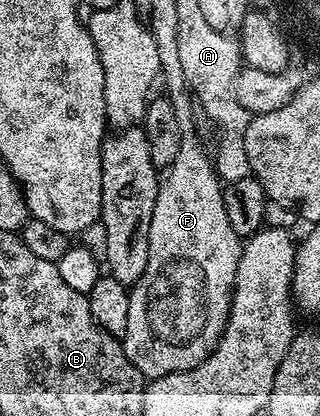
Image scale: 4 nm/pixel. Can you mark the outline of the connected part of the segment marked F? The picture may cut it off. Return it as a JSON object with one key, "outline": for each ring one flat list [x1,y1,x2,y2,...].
{"outline":[[185,139,180,145,178,154,174,158,171,168,167,169,166,175,160,180,160,189,156,195,154,202,154,214,150,218,150,226,148,227,148,261,146,262,146,270,131,285,128,301,130,302,130,314,126,318,126,330,122,337,124,345,124,353,128,361,132,363,133,368,139,370,140,375,145,378,155,378,165,376,171,372,181,372,182,370,190,370,194,366,198,366,202,361,210,355,216,348,216,344,224,334,224,327,228,321,228,311,232,305,232,287,236,284,236,271,238,270,238,262,240,261,240,249,242,247,241,237,234,234,234,226,230,226,230,222,226,219,226,208,224,206,224,188,221,181,217,177,215,167,210,160,204,157,204,152,200,148,196,148,196,144,192,140]]}

